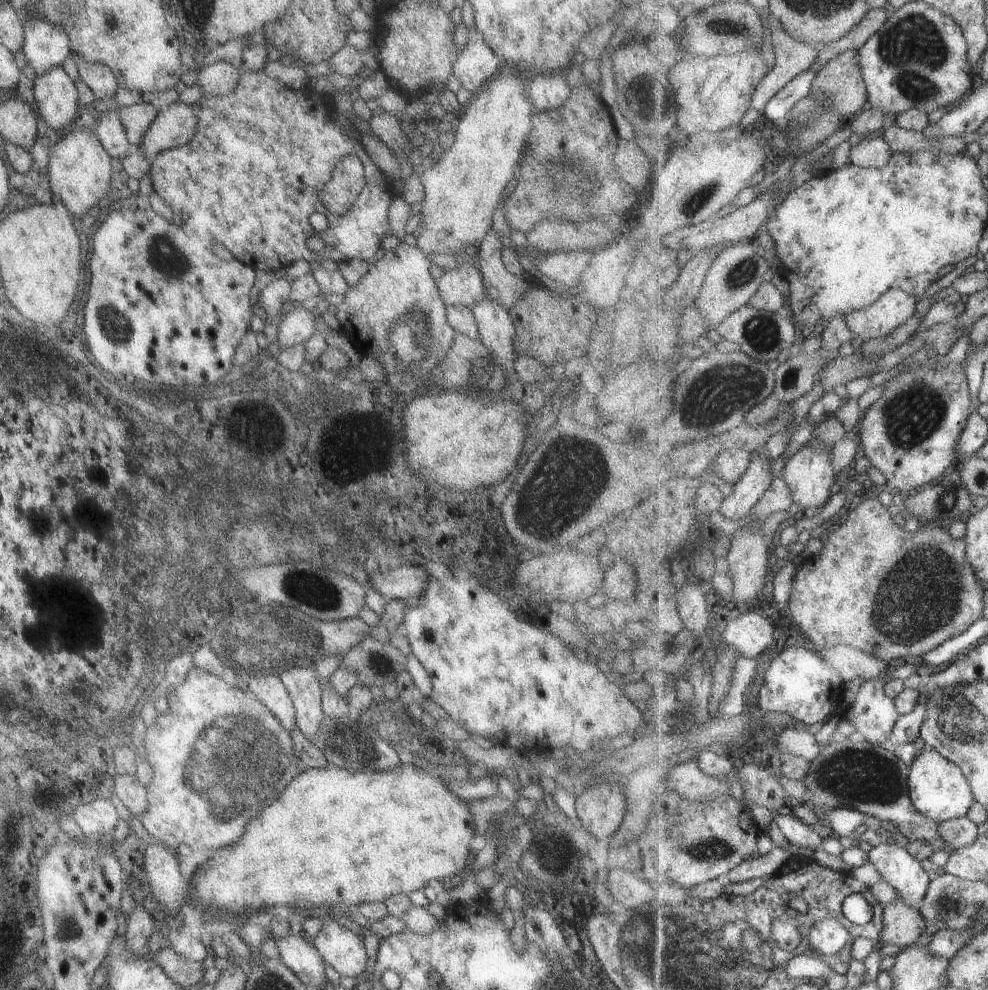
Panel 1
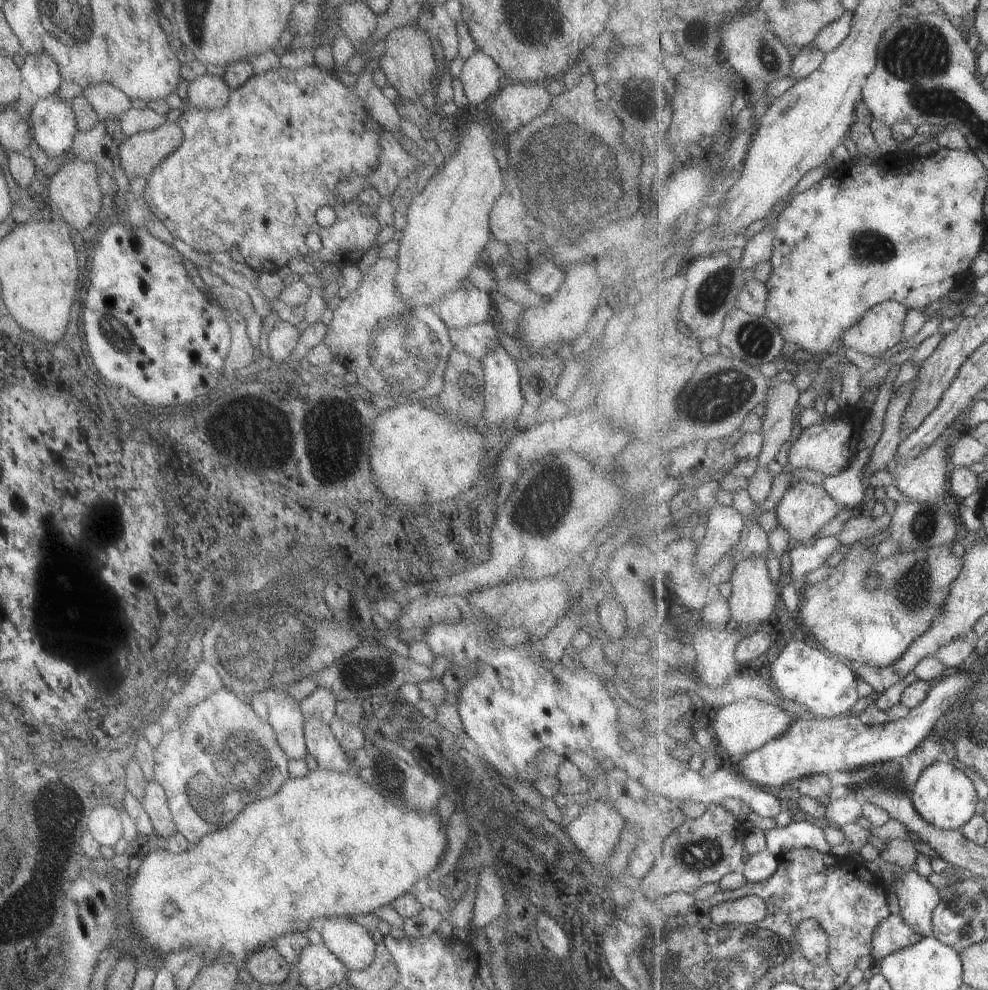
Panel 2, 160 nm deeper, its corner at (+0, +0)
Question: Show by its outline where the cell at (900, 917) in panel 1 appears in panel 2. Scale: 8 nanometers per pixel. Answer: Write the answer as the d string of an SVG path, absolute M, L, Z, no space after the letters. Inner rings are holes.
M891 914L875 930L872 955L878 963L899 950L915 946L925 938L918 929L911 928L900 914Z

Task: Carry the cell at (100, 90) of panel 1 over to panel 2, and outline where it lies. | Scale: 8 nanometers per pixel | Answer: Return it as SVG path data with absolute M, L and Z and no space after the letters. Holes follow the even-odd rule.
M111 83L89 85L82 90L82 95L99 121L119 118L127 109L131 108L130 98L127 98Z

